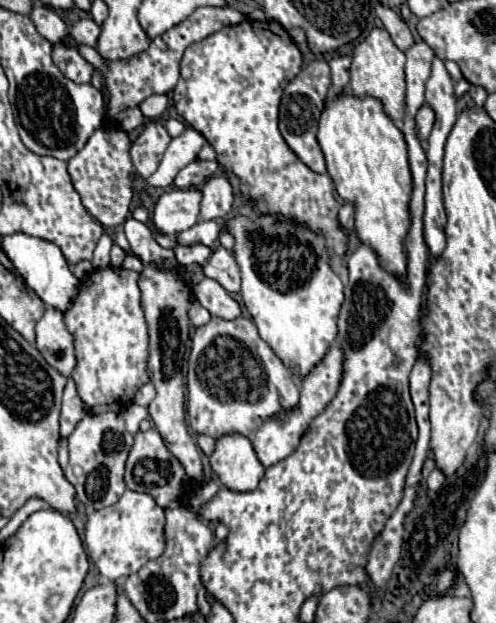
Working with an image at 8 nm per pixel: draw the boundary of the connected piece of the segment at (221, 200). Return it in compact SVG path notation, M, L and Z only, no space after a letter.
M210 177L204 183L202 191L202 203L200 203L200 221L208 219L222 219L228 215L234 195L232 187L226 177Z

